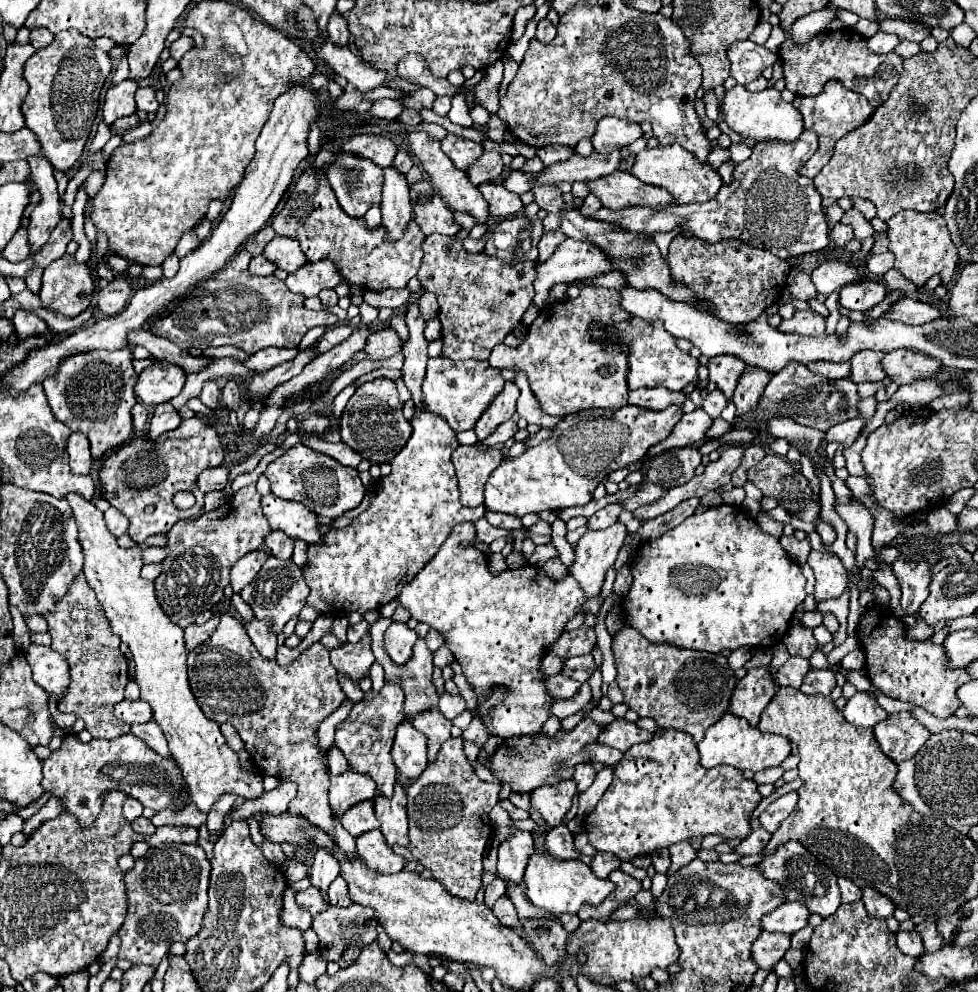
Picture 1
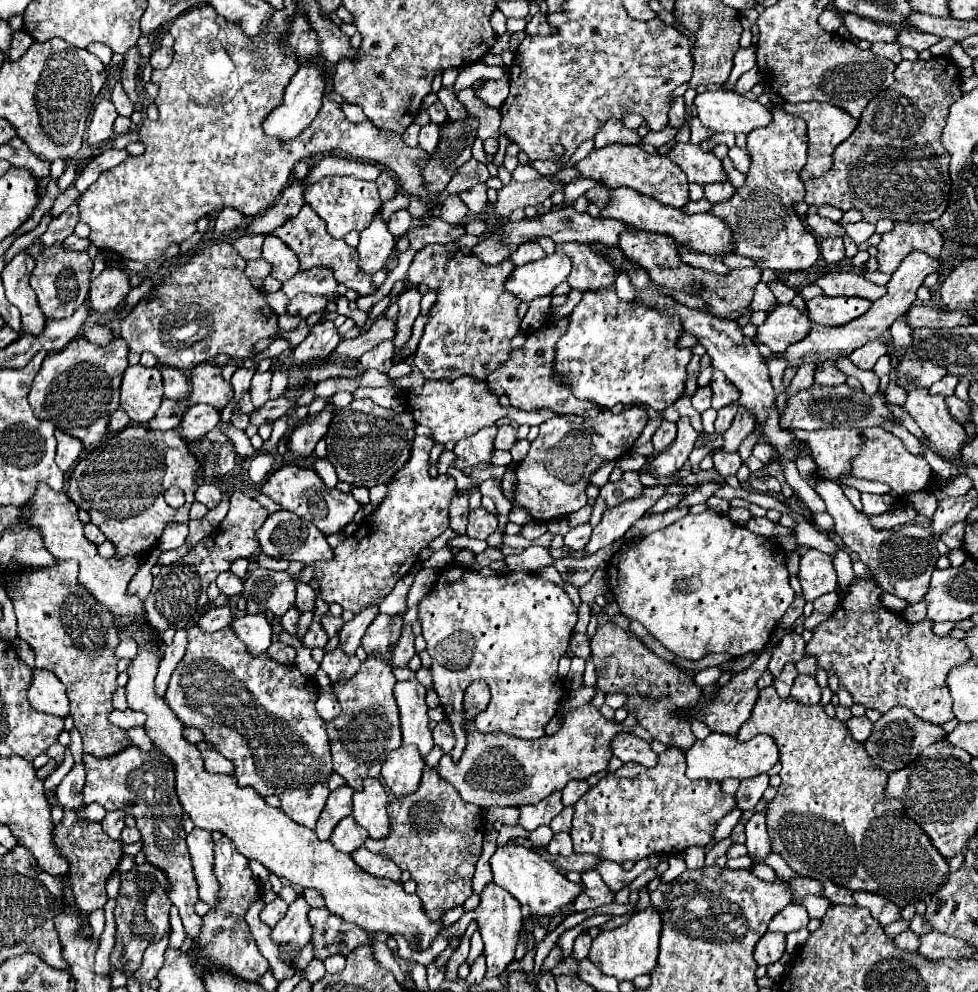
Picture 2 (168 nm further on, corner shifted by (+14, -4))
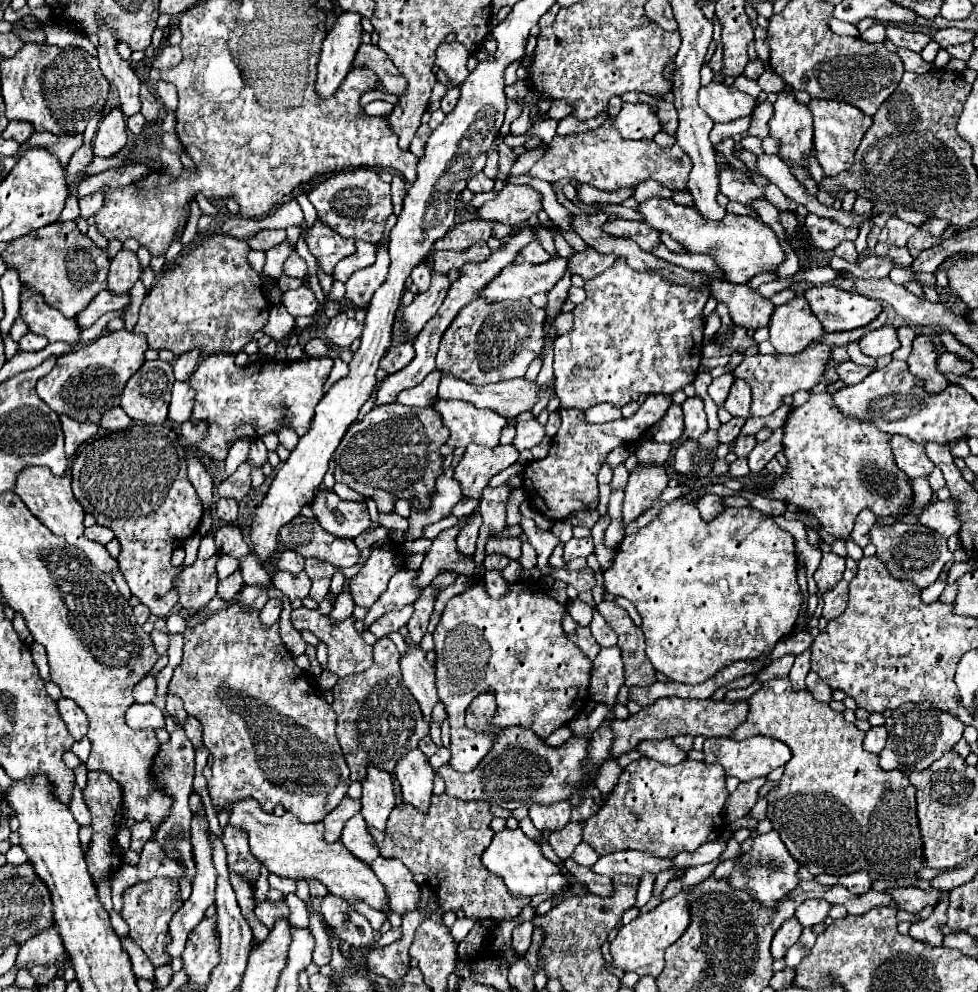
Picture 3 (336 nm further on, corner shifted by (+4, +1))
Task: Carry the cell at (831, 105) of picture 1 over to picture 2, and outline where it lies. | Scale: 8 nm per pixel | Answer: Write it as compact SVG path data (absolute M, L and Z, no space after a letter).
M784 103L784 111L786 113L794 113L798 117L802 117L808 125L808 163L802 169L802 179L814 179L814 177L822 177L824 173L830 171L832 167L832 153L834 149L856 129L858 119L854 119L850 113L830 105L830 103Z

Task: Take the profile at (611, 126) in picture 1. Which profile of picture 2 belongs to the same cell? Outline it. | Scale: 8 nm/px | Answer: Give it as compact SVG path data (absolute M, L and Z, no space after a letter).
M608 119L598 129L598 133L594 135L594 141L596 141L596 149L612 145L612 143L632 143L632 145L638 145L640 143L640 135L636 131L632 131L632 129L626 129L620 119Z

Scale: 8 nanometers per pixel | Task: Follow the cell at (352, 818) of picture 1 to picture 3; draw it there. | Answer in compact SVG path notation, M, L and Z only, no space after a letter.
M356 814L356 816L352 816L352 818L346 822L346 826L344 826L344 830L342 830L340 842L342 842L356 858L360 858L360 860L366 862L366 864L370 864L372 858L376 858L376 856L380 854L380 852L378 852L378 846L374 844L374 838L372 838L370 832L368 832L368 826L366 826L362 814Z

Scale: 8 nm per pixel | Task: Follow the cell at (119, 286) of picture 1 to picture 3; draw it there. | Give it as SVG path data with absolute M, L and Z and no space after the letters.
M120 250L116 258L110 262L108 272L108 290L112 294L128 294L134 282L140 278L140 266L134 252Z

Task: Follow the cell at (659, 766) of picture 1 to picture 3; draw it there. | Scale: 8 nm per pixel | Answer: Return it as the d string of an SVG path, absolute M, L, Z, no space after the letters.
M638 758L620 774L614 790L604 798L604 806L592 818L582 822L582 840L588 842L600 856L614 850L640 850L658 854L660 858L674 858L678 852L694 852L698 846L720 836L724 828L724 804L728 800L726 774L720 764L706 764L682 760L680 764L666 766L650 758Z

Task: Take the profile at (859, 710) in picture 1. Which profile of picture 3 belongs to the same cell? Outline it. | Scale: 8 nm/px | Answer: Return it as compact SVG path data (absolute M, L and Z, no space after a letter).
M872 726L864 738L864 750L878 754L884 748L884 744L886 744L886 728L884 726Z

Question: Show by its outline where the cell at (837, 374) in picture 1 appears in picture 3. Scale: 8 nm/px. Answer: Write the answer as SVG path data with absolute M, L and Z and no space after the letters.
M840 362L836 366L836 372L838 372L838 378L844 382L844 384L858 384L862 382L870 372L872 368L866 368L866 366L858 366L854 362Z

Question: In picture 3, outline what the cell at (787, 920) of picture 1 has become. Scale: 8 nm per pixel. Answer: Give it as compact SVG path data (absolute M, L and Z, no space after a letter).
M806 900L802 902L798 908L796 908L796 920L804 926L804 928L810 928L814 924L820 924L824 922L824 918L828 916L828 910L830 910L830 902L826 900Z

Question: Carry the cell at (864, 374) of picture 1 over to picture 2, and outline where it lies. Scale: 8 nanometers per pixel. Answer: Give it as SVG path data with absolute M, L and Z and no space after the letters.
M878 337L878 339L874 339L874 341L870 341L870 343L862 345L862 347L858 347L858 349L850 355L850 361L852 361L858 369L870 371L870 369L876 365L876 361L878 361L882 355L886 355L886 353L888 353L888 343L886 343L882 337Z

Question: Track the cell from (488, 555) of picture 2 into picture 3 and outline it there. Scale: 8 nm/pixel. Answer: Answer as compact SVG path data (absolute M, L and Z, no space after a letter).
M527 541L522 542L519 562L522 564L524 570L530 570L535 567L536 558L537 554L534 548Z

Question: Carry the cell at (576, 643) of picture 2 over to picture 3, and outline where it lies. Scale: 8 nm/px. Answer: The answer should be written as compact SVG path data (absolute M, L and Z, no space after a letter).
M594 610L594 618L592 618L592 624L590 624L590 630L592 630L594 640L596 640L602 648L616 644L616 634L608 628L608 624L604 622L604 618L602 618L596 610Z

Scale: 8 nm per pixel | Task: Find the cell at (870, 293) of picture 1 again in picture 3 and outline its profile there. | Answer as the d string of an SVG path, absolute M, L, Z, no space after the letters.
M832 284L810 288L804 296L826 332L866 326L882 312L882 302L854 292L844 292Z

